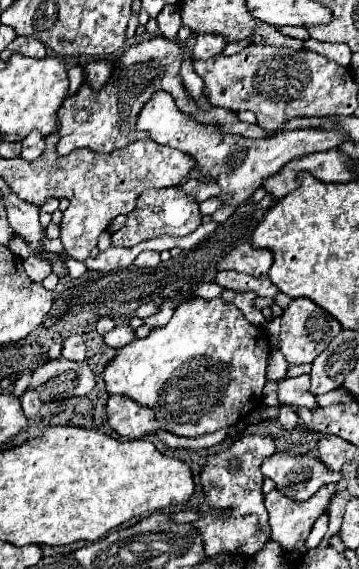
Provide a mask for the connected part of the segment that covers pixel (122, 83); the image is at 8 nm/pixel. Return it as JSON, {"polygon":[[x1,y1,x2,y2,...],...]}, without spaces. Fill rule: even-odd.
{"polygon":[[153,37,153,39,145,39,141,43,133,43,131,47,127,47,123,51,123,55,117,59,117,73,113,73,113,81,109,81,109,85,105,85,105,89,97,89,97,93,93,93,93,89,89,89,89,85,81,85,79,91,75,95,69,95,59,111,59,145,57,145,57,153,59,155,69,155,75,147,87,147,95,153,109,153,113,149,125,147,137,139,145,139,149,137,149,133,141,133,139,129,133,129,133,121,137,121,137,111,141,111,141,105,157,91,157,89,165,89,169,95,173,95,173,99,177,101,177,107,181,111,185,111,187,117,197,117,197,121,201,121,201,125,213,125,217,129,221,129,221,133,229,133,229,135,241,135,247,139,267,139,273,137,275,133,281,131,291,131,291,129,335,129,335,121,331,117,311,117,311,119,289,119,287,123,283,123,281,129,267,133,265,129,261,129,259,125,249,125,237,119,235,111,227,111,227,109,217,109,217,107,199,107,193,97,187,93,183,79,179,75,179,67,183,63,183,49,175,43,169,41,165,37]]}

